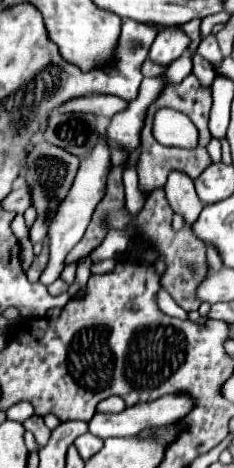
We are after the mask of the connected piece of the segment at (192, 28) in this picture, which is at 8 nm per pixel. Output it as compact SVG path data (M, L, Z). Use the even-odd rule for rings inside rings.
M193 18L193 22L185 22L185 26L175 26L175 28L179 28L179 30L185 30L185 34L189 36L189 40L191 40L191 44L189 44L189 54L193 54L195 50L197 50L197 46L199 46L199 24L201 24L201 20L199 18Z

